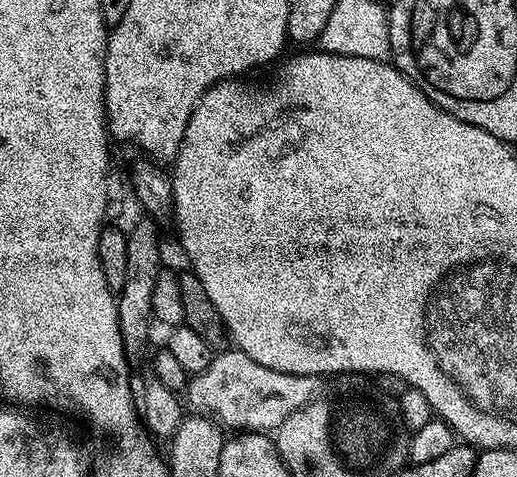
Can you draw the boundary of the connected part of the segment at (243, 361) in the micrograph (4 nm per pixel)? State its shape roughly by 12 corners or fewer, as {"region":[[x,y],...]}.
{"region":[[217,351],[189,379],[193,413],[267,433],[321,395],[319,376],[282,374]]}

